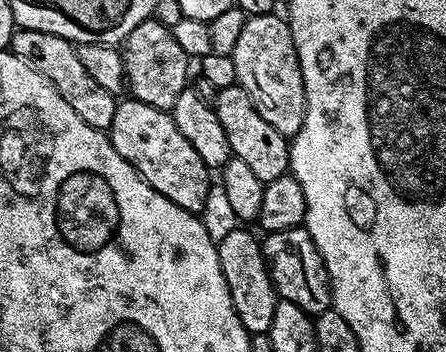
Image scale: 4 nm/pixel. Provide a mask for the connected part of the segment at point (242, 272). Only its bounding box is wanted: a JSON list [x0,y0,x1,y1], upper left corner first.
[216,228,278,335]

